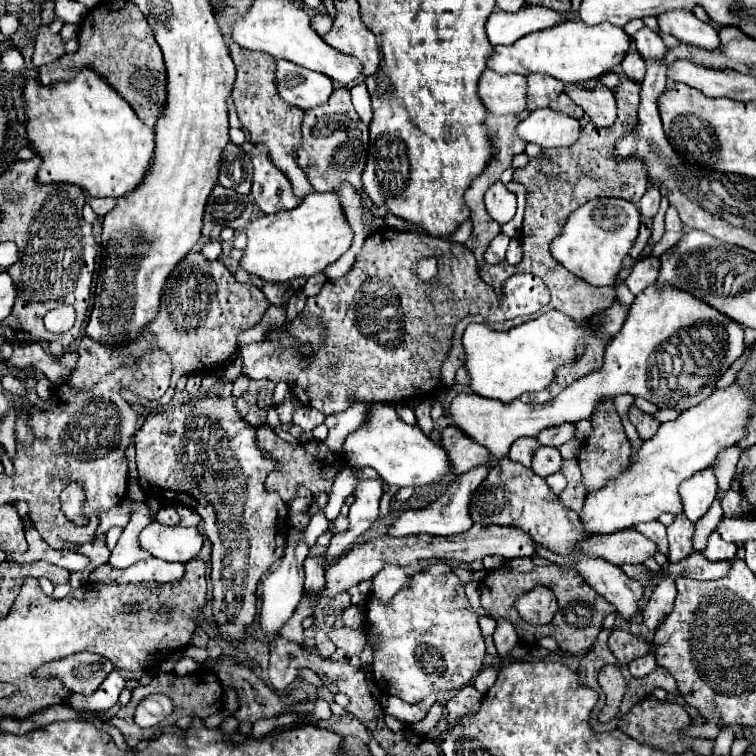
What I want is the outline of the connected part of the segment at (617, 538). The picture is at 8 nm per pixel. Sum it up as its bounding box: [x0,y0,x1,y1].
[579,529,657,565]

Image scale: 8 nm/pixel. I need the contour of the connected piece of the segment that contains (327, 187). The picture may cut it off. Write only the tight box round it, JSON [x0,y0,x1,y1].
[295,87,369,193]

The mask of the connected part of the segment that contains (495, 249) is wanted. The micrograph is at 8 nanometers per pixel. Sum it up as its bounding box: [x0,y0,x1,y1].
[485,235,511,265]

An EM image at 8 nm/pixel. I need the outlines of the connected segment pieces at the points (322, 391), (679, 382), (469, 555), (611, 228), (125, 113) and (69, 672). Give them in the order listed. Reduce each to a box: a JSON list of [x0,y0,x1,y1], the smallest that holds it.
[[241,227,549,415],[447,283,745,461],[323,523,535,597],[551,197,639,285],[25,69,155,197],[35,653,115,695]]

